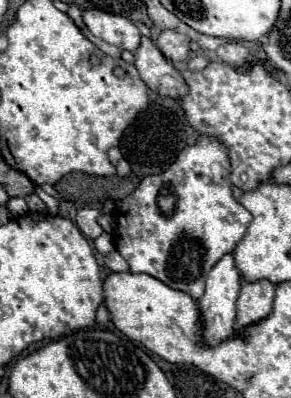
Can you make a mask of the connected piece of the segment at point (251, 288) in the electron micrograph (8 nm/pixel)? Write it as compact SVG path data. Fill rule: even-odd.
M269 281L243 283L237 299L237 327L233 335L239 335L249 325L267 319L273 311L273 297L275 297L275 285Z

